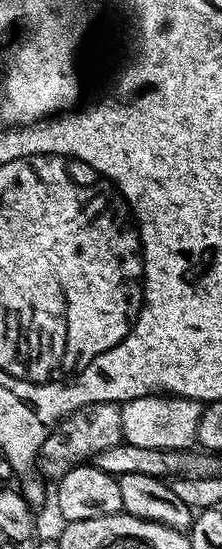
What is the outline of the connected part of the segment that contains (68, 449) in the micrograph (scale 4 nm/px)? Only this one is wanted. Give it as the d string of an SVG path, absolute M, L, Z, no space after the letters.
M93 402L86 404L63 417L58 424L48 431L45 442L39 448L37 457L38 471L58 478L64 476L70 468L80 467L90 461L101 450L109 450L109 446L124 443L121 430L121 407L115 402Z

